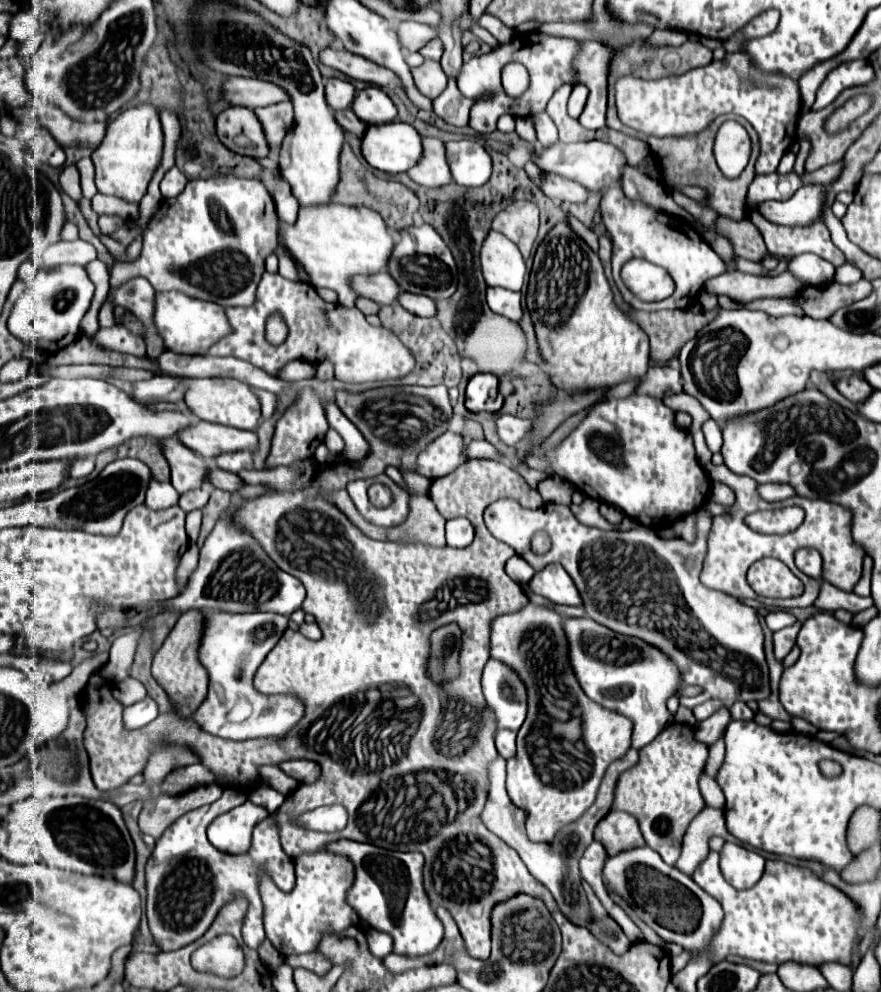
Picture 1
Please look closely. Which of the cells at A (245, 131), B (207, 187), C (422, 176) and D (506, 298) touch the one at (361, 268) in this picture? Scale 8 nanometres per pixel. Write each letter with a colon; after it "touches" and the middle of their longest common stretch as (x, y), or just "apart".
A: apart
B: touches (277, 229)
C: apart
D: apart

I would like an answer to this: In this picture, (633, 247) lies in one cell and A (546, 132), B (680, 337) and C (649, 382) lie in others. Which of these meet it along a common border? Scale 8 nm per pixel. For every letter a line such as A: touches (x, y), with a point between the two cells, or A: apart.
A: apart
B: touches (660, 309)
C: apart

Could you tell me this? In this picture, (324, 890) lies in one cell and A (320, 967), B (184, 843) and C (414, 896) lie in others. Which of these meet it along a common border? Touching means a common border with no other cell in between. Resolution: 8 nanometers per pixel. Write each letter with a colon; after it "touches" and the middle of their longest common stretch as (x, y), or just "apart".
A: touches (299, 953)
B: touches (277, 886)
C: touches (351, 883)

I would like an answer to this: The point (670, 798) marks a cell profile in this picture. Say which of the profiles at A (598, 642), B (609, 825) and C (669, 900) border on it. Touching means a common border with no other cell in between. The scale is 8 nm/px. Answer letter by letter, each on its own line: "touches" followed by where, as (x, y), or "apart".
A: touches (655, 737)
B: touches (636, 821)
C: touches (659, 855)

